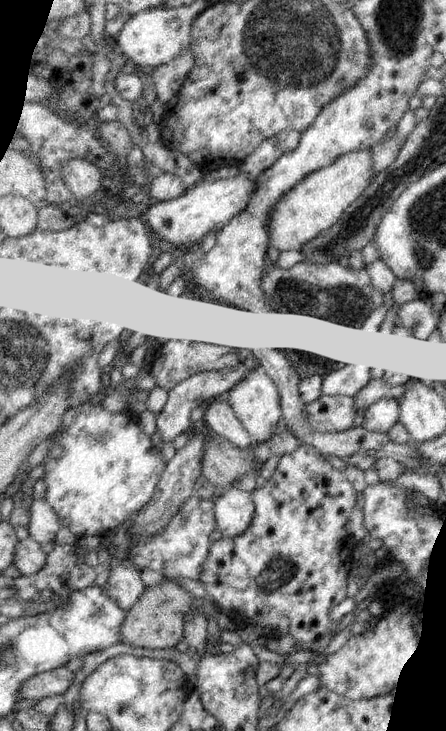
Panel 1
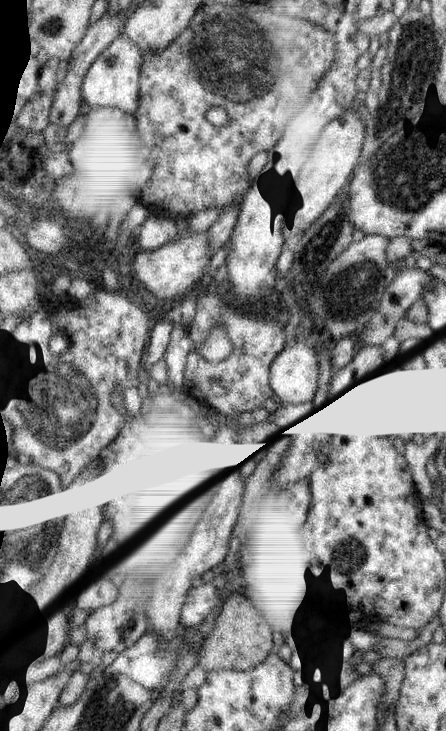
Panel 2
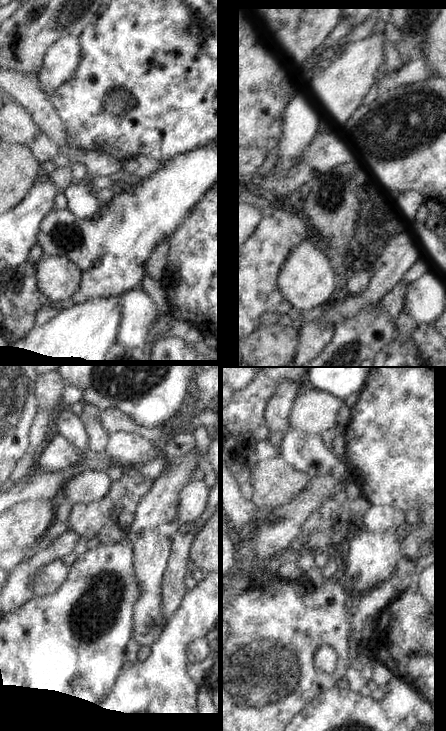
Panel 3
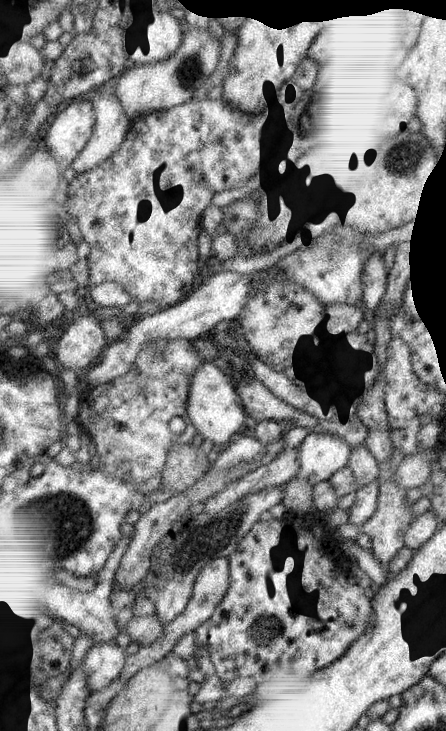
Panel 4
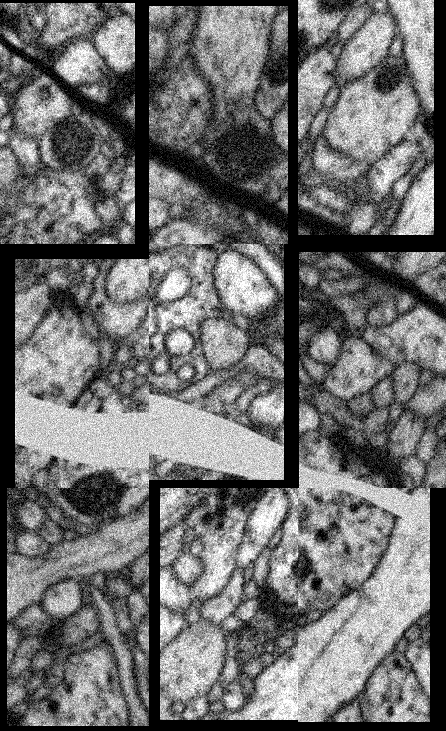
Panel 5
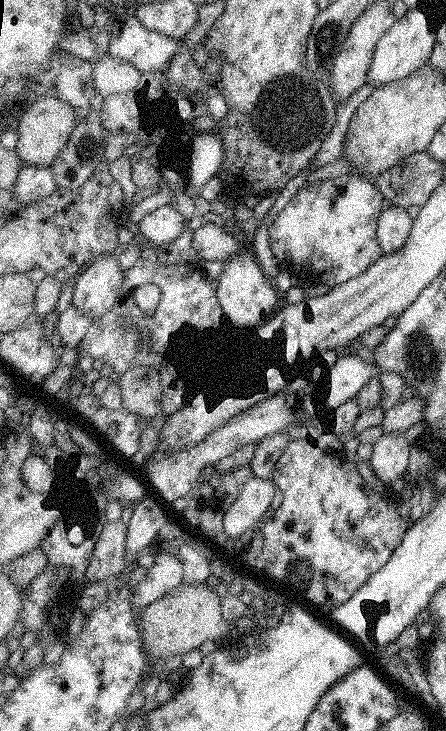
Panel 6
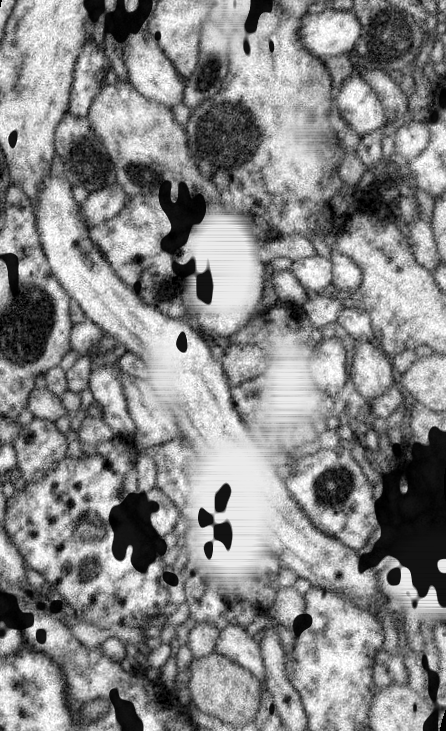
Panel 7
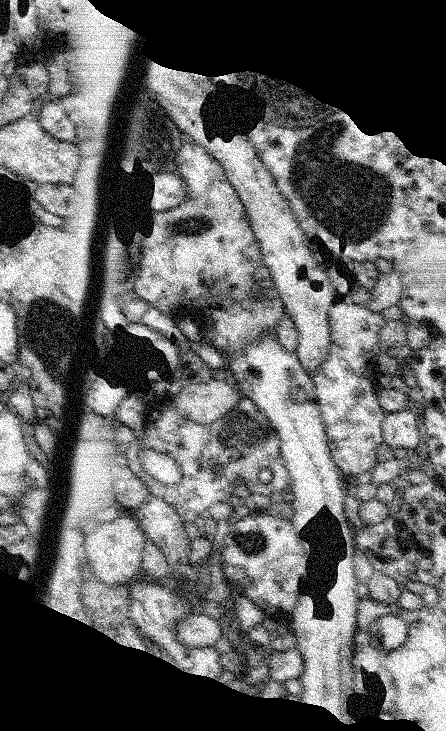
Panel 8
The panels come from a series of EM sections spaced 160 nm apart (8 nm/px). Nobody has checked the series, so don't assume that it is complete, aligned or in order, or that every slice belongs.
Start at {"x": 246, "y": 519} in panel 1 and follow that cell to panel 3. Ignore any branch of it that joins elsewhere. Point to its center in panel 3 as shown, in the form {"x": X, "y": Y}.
{"x": 64, "y": 58}

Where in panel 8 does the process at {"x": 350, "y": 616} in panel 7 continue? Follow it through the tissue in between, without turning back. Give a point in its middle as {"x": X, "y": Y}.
{"x": 425, "y": 684}

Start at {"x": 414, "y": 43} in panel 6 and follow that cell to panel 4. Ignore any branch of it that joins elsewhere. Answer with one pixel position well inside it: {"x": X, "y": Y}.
{"x": 395, "y": 110}

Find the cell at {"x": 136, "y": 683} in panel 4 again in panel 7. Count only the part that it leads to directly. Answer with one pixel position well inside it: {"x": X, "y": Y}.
{"x": 217, "y": 687}

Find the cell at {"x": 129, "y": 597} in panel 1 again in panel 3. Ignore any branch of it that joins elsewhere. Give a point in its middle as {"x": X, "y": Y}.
{"x": 195, "y": 500}

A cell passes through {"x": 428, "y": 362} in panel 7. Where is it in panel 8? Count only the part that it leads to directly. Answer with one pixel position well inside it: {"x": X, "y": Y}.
{"x": 116, "y": 547}

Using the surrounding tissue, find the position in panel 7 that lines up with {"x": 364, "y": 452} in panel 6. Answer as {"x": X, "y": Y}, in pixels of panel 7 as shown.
{"x": 64, "y": 433}

